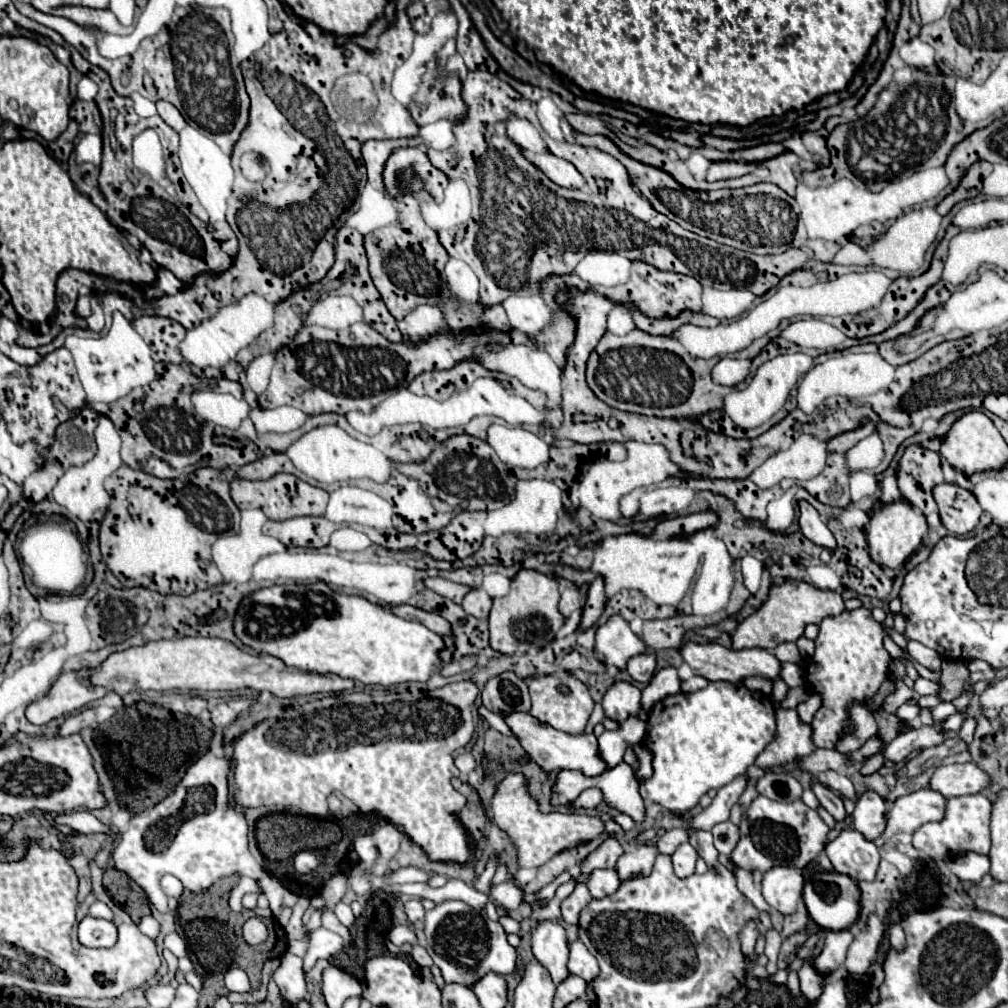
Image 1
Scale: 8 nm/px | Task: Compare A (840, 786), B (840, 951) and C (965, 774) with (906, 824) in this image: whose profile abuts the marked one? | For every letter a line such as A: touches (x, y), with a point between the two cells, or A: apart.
A: apart
B: apart
C: touches (937, 792)

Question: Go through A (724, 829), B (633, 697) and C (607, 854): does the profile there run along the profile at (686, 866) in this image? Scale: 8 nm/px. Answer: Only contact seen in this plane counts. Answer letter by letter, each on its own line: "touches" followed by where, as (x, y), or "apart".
A: apart
B: apart
C: apart

